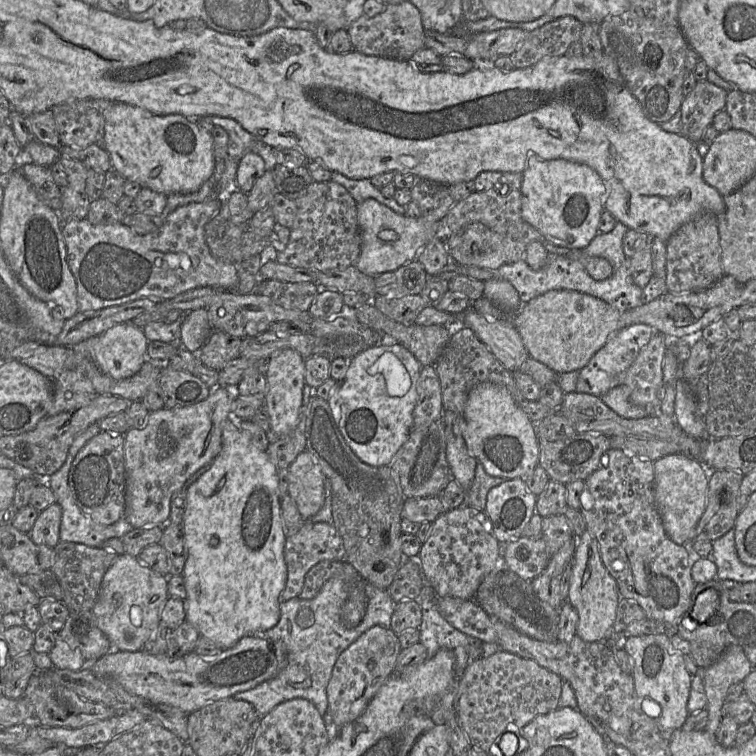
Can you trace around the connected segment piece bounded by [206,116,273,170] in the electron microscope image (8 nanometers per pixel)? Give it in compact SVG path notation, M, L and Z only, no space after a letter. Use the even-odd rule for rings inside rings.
M219 116L206 117L214 126L223 128L228 134L228 157L239 161L246 153L258 153L266 163L266 170L273 170L273 148L265 147L254 135L246 131L238 122L231 118Z

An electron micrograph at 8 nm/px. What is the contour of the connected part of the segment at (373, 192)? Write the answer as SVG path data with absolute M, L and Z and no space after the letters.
M332 172L331 180L342 185L353 197L357 204L368 198L375 199L379 203L392 209L399 215L405 215L405 207L399 205L394 198L386 198L380 190L375 187L370 179L354 180L343 174Z

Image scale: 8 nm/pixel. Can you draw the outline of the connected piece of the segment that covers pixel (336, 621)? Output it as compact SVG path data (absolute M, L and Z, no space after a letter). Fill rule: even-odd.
M332 577L331 579L329 579L323 585L323 587L319 591L319 593L313 599L300 599L299 597L296 597L296 598L292 598L288 601L281 602L279 622L273 628L266 630L263 633L261 633L261 635L250 635L250 636L263 636L264 638L271 640L271 641L281 641L285 645L286 650L287 650L287 661L286 661L285 667L274 678L262 682L261 684L259 684L258 686L256 686L253 689L239 692L232 697L234 697L235 700L244 700L244 701L247 701L248 703L250 703L251 705L253 705L253 707L255 708L256 712L258 713L258 715L260 717L263 717L266 714L268 714L270 711L272 711L279 704L281 704L285 701L291 700L291 699L295 699L295 698L302 698L302 699L306 699L306 700L310 701L311 703L314 704L314 706L316 707L318 712L324 716L324 714L326 713L326 711L328 709L327 686L328 686L328 683L329 683L330 678L332 676L332 671L333 671L334 665L335 665L338 657L340 656L340 654L344 650L346 650L354 641L356 641L363 633L365 633L371 627L376 626L376 625L380 625L380 626L383 626L385 628L391 627L391 618L392 618L393 612L395 610L396 603L391 599L387 589L380 589L380 588L375 587L371 583L366 582L365 583L365 593L367 596L366 613L365 613L365 616L363 617L362 621L360 622L360 624L354 628L347 628L342 623L342 620L341 620L341 608L342 608L342 605L345 602L345 600L347 599L347 596L349 594L349 585L344 580L340 579L339 577Z

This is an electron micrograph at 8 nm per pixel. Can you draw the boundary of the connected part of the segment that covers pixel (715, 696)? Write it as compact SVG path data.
M739 645L729 646L708 668L699 668L707 696L708 722L705 731L715 734L722 720L722 707L728 689L741 682L752 671L752 665Z

